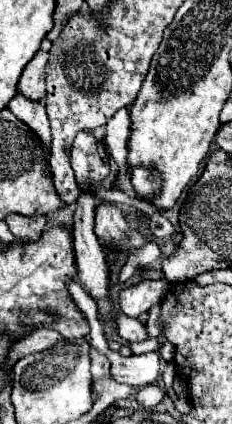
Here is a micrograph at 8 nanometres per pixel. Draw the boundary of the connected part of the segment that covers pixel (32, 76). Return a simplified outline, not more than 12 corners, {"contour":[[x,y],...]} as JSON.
{"contour":[[37,52],[25,66],[19,92],[31,100],[45,96],[49,52]]}

